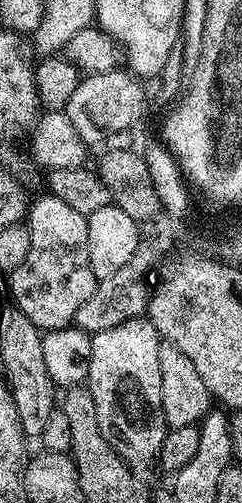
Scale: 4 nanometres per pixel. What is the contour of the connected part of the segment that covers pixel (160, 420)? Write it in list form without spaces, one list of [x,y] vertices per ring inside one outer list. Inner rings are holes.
[[[147,318],[127,320],[92,336],[86,386],[98,410],[102,438],[137,474],[156,468],[169,426],[162,410],[162,370],[158,366],[160,331]]]

